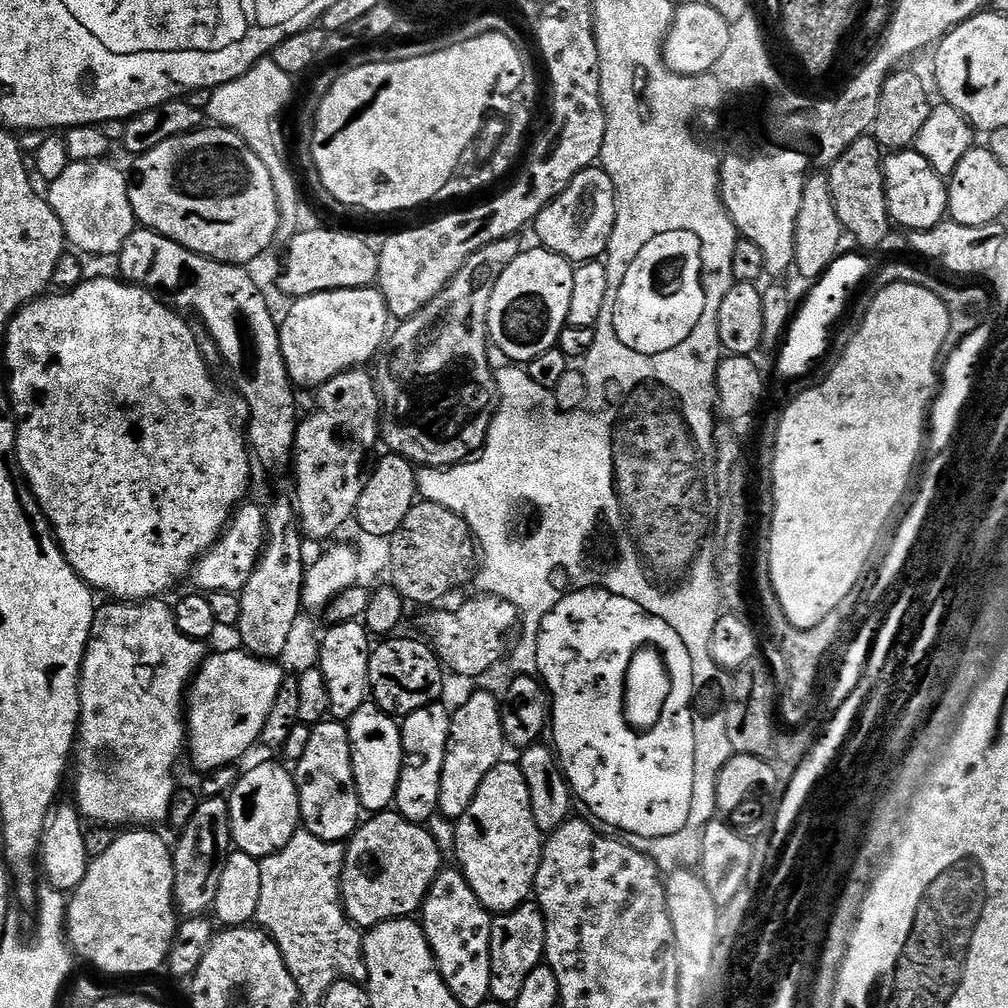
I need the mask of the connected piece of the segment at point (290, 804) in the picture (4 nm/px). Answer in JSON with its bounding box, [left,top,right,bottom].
[227,764,301,858]

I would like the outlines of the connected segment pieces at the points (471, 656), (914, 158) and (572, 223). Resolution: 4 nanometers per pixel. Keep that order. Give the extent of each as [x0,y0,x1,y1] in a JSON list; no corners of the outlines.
[[420,594,520,678],[884,150,948,233],[534,166,616,265]]

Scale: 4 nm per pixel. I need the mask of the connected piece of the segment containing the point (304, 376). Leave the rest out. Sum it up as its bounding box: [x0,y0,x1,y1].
[279,287,390,389]

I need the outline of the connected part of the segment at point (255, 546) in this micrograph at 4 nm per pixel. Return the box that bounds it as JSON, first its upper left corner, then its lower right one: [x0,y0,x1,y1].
[190,503,266,594]

